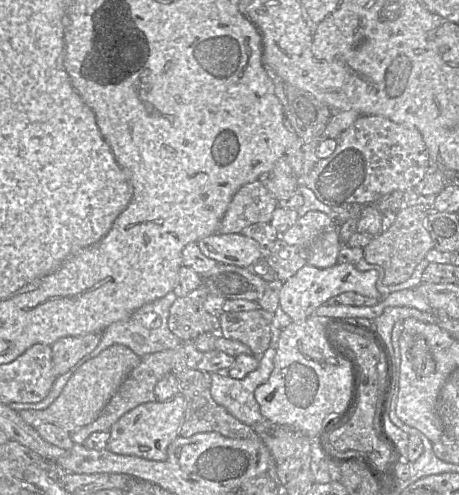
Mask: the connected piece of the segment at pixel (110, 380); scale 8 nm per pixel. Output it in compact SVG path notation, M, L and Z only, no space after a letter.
M114 344L93 359L84 363L70 377L60 395L43 410L27 409L19 411L27 424L36 427L43 423L56 425L71 433L92 423L116 393L128 375L140 364L141 358L130 348Z

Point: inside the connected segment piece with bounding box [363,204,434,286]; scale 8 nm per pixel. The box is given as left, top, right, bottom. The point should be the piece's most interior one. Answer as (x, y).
(397, 250)

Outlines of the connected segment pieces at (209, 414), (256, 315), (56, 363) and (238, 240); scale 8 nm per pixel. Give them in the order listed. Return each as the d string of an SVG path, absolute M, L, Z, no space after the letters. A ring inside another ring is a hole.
M179 352L175 353L172 368L172 373L178 379L179 392L186 400L184 421L179 430L180 437L187 438L203 432L218 432L233 439L261 440L253 427L233 417L223 406L213 400L210 393L211 374L209 372L189 368Z
M258 308L242 312L223 312L219 316L219 335L247 345L255 356L270 346L273 313Z
M102 333L68 336L52 346L53 372L56 379L70 370L80 359L92 352L101 340Z
M214 233L200 239L200 251L218 263L248 267L261 259L258 243L240 233Z

